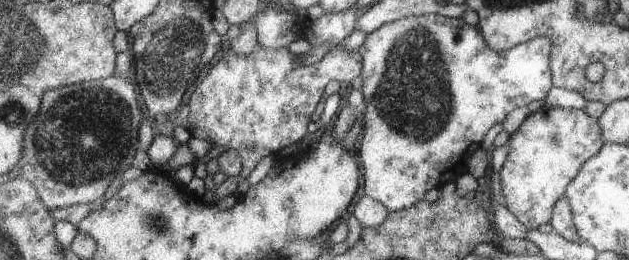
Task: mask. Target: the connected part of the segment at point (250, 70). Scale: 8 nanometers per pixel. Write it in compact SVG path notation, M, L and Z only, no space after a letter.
M338 45L323 61L311 65L301 63L299 55L286 50L257 48L249 56L229 51L220 58L195 86L188 102L181 103L177 116L187 122L193 137L210 141L213 146L239 151L243 178L253 173L261 159L307 135L307 125L311 123L329 81L351 81L362 77L363 73L363 57L359 49L351 51Z

